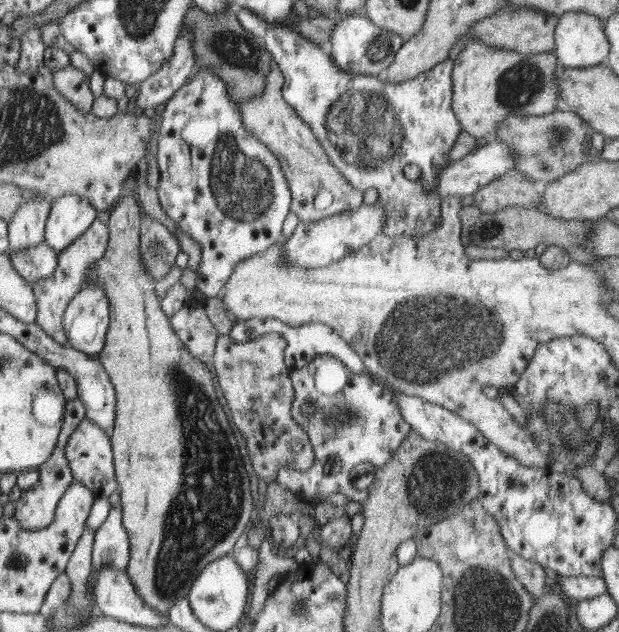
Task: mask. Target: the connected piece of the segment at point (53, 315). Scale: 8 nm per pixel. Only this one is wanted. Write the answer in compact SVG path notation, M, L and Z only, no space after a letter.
M98 217L91 228L74 241L73 245L64 248L60 253L59 265L50 279L31 283L32 292L38 300L38 319L35 321L52 339L58 343L68 344L67 332L64 328L64 315L71 300L80 293L87 281L87 274L93 265L103 257L110 241L110 228L106 217Z

